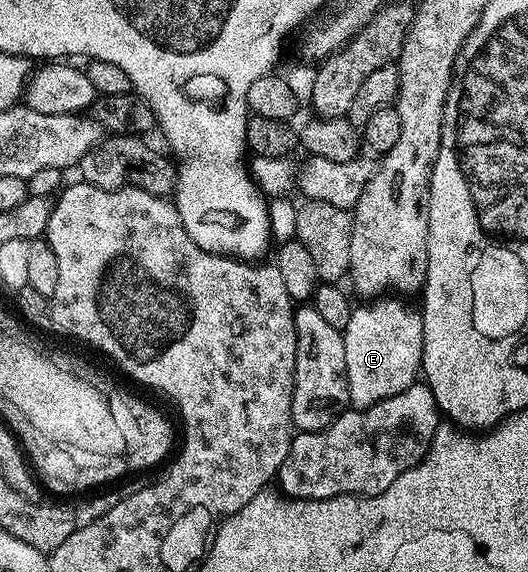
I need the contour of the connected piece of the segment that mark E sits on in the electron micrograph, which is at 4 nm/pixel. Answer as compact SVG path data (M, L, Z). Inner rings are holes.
M380 296L364 301L364 306L356 305L349 316L349 324L345 324L343 329L350 405L356 410L364 410L366 406L389 400L389 396L397 396L397 392L405 392L405 388L416 385L420 377L423 364L423 316L416 307L414 310L399 298L402 297Z

